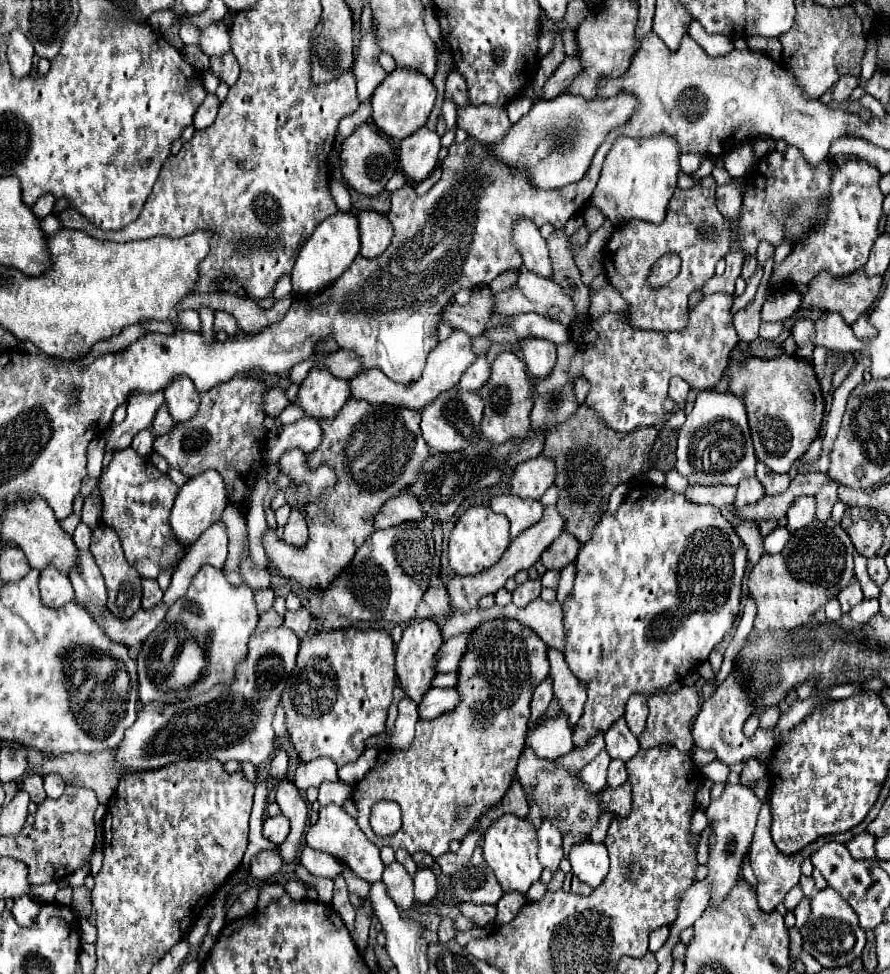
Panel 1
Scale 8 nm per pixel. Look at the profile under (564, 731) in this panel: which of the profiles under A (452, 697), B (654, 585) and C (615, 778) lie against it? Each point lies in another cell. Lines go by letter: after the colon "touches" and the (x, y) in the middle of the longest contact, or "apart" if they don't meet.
A: apart
B: touches (572, 737)
C: apart

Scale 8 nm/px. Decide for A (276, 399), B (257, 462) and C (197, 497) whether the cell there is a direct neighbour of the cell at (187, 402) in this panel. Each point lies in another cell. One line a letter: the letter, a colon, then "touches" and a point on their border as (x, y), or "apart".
A: apart
B: touches (195, 412)
C: apart

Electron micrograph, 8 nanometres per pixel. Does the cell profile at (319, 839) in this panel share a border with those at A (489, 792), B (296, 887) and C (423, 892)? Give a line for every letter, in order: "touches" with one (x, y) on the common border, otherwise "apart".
A: touches (365, 834)
B: apart
C: apart

